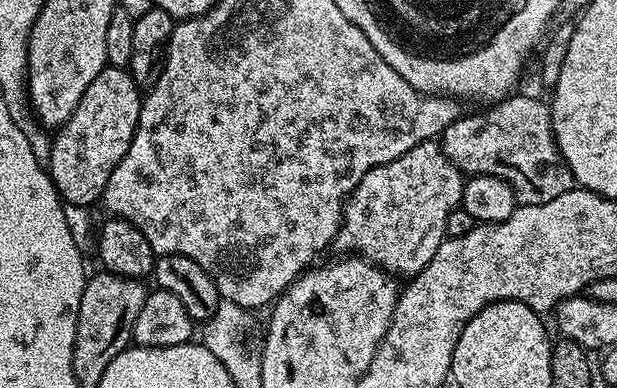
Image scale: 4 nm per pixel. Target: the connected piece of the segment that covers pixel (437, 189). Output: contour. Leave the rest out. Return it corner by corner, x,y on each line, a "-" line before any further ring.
435,140
410,147
406,155
374,167
362,175
358,187
354,187
352,194
345,200
335,248
340,248
339,252
344,255
363,257
365,261
380,266
385,273
391,273
397,278
415,277
423,271
426,263
430,263
430,259
434,259
434,251
438,251
438,247
446,240
446,219
450,219
450,211
461,208
465,180
465,174
460,172

